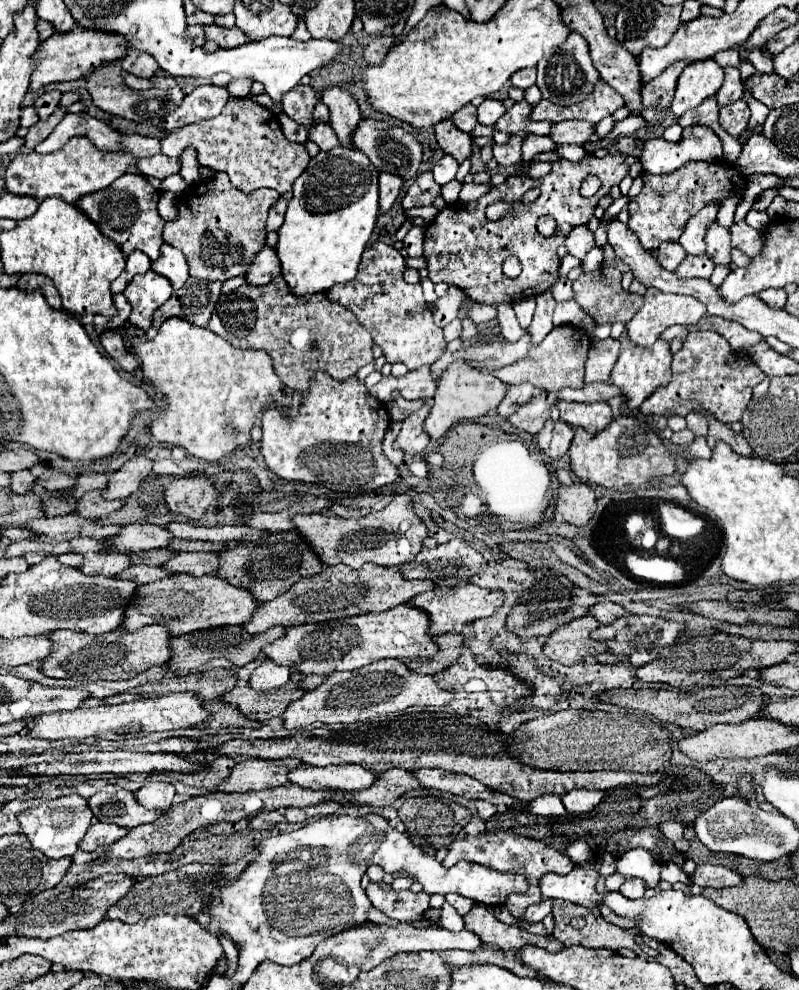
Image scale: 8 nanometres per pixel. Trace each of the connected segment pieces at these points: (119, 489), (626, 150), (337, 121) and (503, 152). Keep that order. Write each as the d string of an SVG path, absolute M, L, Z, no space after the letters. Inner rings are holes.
M135 456L127 460L117 472L109 476L109 486L105 490L105 498L127 498L131 496L139 484L151 474L153 460L145 456Z
M623 136L623 138L617 138L617 140L615 140L615 146L617 146L617 150L619 150L621 154L641 156L641 150L637 150L633 144L635 144L635 138L631 138L631 136Z
M331 86L323 92L323 104L331 112L329 124L333 126L339 142L343 146L351 146L351 132L355 130L355 124L361 120L359 104L353 98L353 94L345 88Z
M525 132L513 134L513 136L509 136L509 142L507 142L505 146L495 144L495 146L493 146L493 158L495 158L501 166L519 164L519 162L521 162L521 140L523 140L525 136L527 136Z

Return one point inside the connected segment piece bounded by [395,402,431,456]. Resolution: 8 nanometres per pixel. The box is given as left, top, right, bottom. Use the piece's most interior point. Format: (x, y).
(413, 439)

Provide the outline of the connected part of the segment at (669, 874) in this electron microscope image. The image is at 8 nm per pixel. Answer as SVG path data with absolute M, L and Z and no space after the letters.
M673 862L661 863L661 879L671 884L689 882L689 876L682 871L681 866Z

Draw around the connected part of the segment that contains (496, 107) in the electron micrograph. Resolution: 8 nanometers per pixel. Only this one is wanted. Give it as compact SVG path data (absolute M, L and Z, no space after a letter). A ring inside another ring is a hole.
M485 98L485 102L477 108L477 114L479 114L479 124L495 124L505 114L505 106L501 100Z

